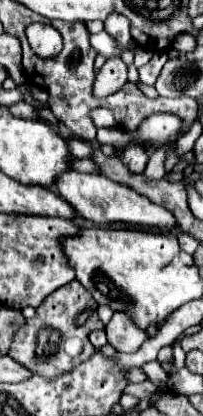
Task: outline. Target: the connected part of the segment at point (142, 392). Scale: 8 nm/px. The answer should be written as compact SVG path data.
M146 379L144 382L139 384L128 383L123 390L123 393L133 395L139 400L142 400L151 396L156 391L157 387L149 379Z

